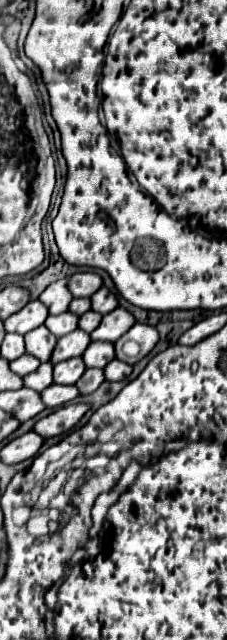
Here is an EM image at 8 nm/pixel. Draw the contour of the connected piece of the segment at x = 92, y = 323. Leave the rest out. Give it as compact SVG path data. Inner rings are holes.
M88 310L86 314L82 314L82 316L80 316L80 328L82 328L84 332L94 332L94 330L98 328L100 320L102 320L102 316L100 316L98 312Z

